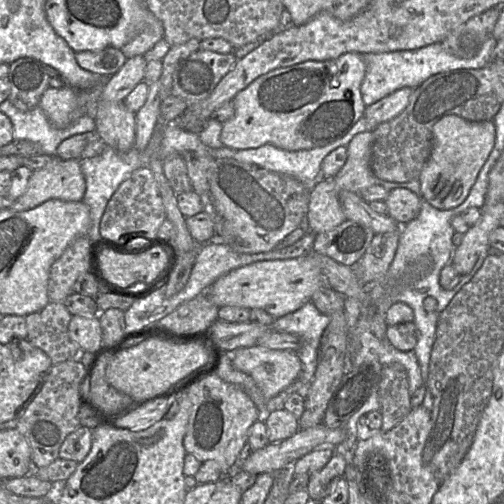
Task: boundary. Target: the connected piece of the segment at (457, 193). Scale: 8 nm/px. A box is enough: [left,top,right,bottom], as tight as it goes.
[418,115,494,210]

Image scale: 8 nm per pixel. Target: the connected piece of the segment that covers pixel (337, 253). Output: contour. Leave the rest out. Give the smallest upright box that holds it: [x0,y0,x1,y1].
[312,220,374,267]

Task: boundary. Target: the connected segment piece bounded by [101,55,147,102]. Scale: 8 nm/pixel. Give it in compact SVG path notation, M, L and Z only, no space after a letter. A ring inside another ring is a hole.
M143 55L127 59L120 70L105 79L102 102L123 102L137 84L144 81L147 61Z

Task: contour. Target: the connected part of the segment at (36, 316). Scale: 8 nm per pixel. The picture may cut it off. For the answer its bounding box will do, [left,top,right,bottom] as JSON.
[25,303,81,365]

